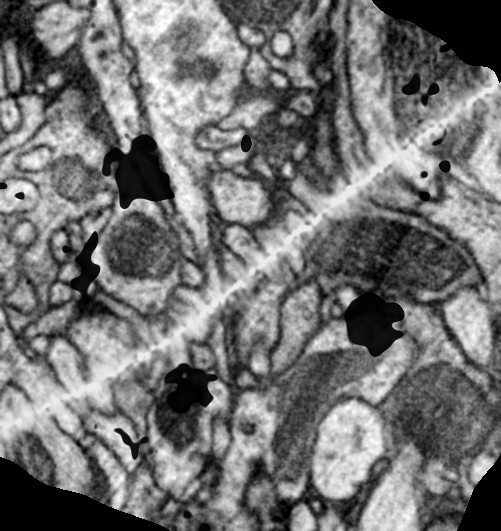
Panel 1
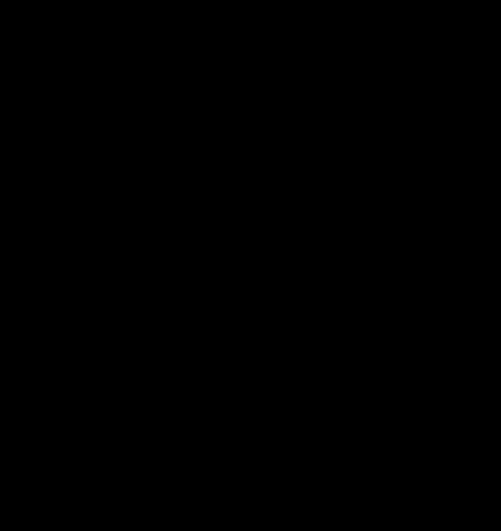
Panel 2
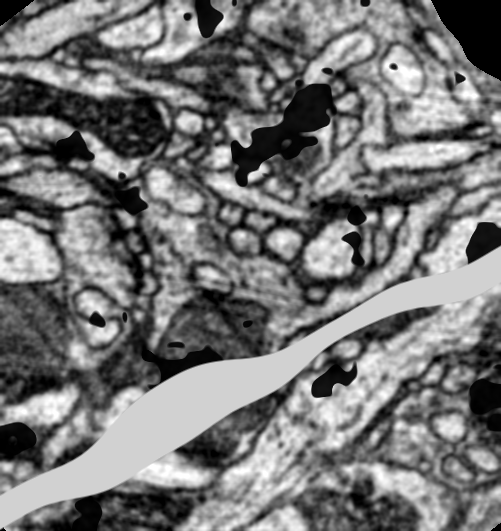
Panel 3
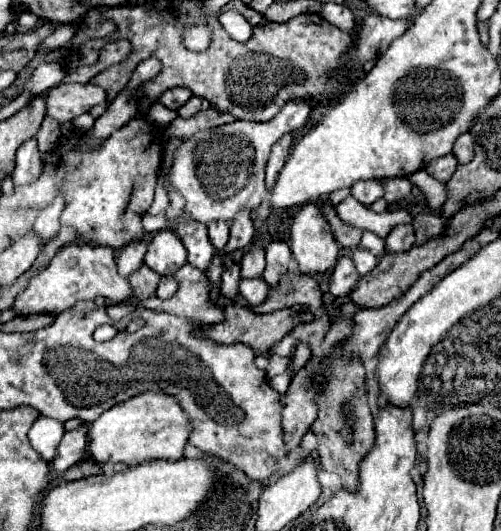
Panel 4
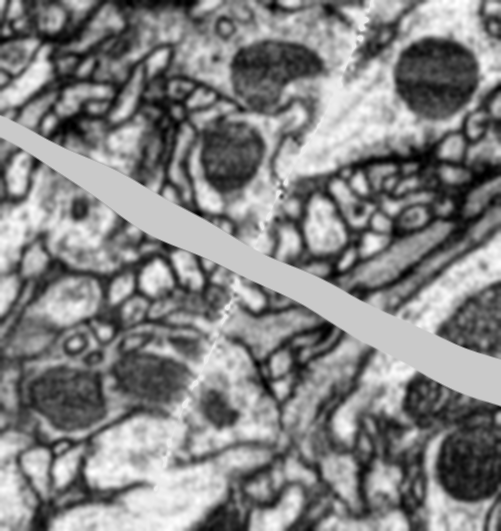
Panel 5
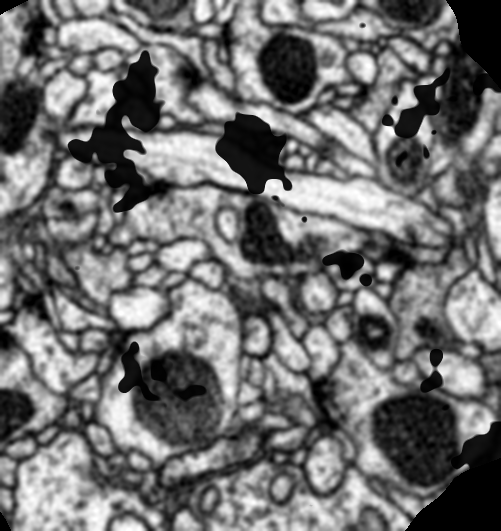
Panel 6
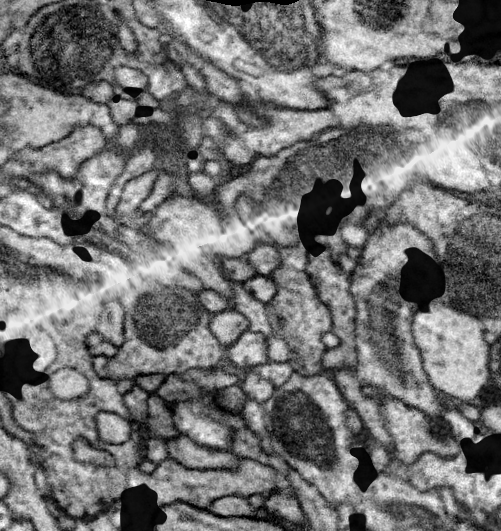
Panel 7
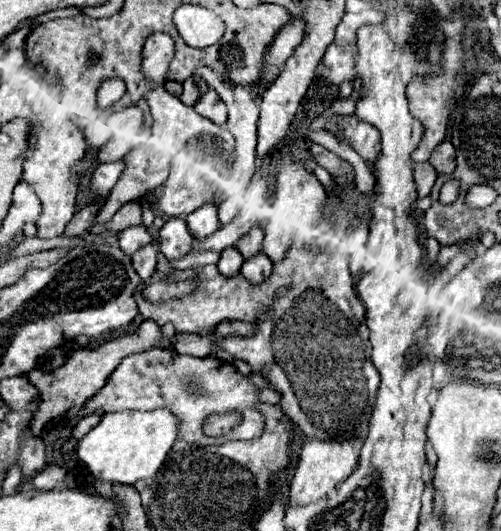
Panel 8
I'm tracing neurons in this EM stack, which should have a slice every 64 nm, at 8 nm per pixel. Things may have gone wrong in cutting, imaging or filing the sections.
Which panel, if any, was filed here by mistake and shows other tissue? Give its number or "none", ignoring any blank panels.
6

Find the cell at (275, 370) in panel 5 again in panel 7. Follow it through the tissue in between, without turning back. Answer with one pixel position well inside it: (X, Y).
(357, 236)

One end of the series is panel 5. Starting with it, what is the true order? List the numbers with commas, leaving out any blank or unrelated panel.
5, 4, 1, 7, 8, 3

